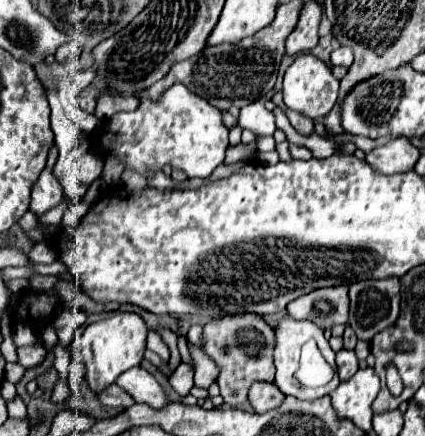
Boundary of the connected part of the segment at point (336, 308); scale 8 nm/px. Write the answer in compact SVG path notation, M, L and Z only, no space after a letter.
M320 288L288 304L288 314L296 320L310 320L322 330L348 322L348 288Z

